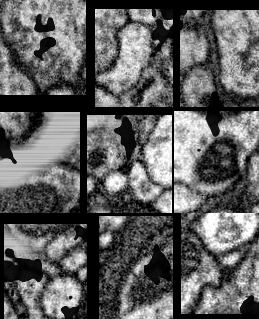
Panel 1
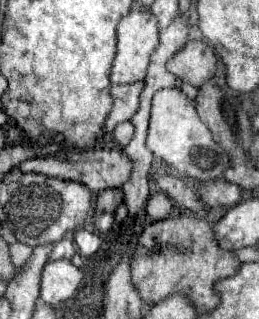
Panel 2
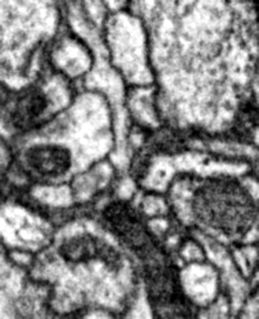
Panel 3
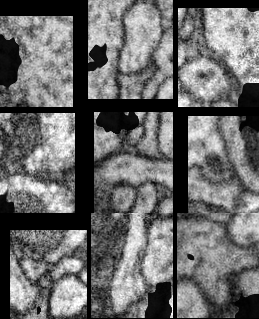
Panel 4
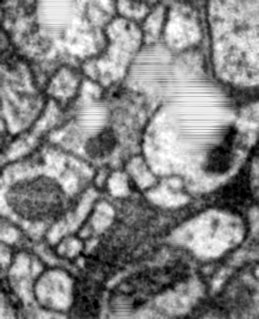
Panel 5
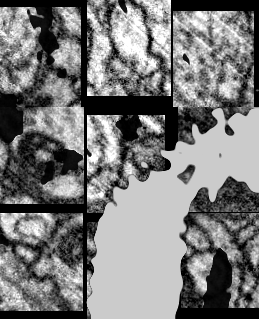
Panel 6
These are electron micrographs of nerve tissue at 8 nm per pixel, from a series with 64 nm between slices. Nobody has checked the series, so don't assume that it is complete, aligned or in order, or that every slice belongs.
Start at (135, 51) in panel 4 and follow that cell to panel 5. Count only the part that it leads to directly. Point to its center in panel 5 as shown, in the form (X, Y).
(125, 37)

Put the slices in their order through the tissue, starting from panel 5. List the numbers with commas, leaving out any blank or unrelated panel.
5, 1, 6, 3, 2, 4

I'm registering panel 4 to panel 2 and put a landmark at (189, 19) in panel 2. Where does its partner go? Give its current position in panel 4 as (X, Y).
(194, 26)

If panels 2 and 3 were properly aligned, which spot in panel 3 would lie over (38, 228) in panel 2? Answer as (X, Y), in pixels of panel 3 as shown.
(220, 228)

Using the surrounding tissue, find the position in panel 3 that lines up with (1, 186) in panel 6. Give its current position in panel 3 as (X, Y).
(4, 195)

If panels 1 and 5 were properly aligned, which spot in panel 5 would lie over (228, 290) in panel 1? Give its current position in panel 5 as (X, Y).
(221, 295)

